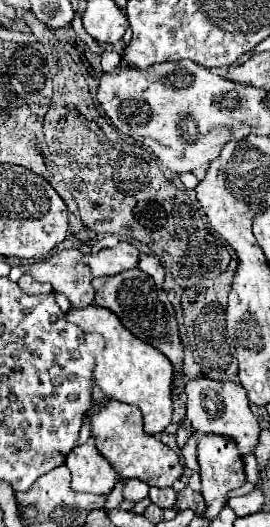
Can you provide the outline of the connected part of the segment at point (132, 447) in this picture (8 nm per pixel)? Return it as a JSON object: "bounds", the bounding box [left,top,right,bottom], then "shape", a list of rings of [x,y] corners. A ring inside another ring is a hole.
{"bounds":[88,400,182,488],"shape":[[[108,400],[102,408],[94,408],[88,420],[90,436],[94,438],[98,452],[110,462],[120,478],[138,478],[144,480],[148,486],[170,488],[182,476],[182,464],[176,452],[172,452],[166,444],[142,430],[142,414],[136,406]]]}

